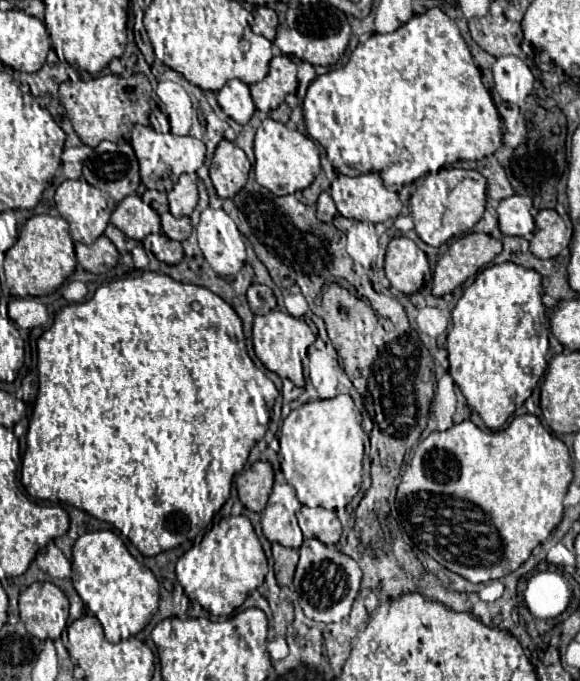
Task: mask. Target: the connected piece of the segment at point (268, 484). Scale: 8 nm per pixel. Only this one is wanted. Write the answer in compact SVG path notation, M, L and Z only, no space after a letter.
M254 462L248 470L244 470L236 478L236 488L240 502L246 506L250 512L262 512L266 508L268 496L272 492L272 482L274 482L274 470L268 462Z

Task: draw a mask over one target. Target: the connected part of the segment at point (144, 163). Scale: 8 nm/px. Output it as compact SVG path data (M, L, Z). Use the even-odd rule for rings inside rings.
M134 126L132 128L132 140L130 140L138 164L140 164L140 180L148 190L160 190L160 192L168 192L178 178L186 172L192 174L196 172L204 160L206 160L206 146L202 140L194 138L194 136L174 136L174 134L160 134L150 126Z

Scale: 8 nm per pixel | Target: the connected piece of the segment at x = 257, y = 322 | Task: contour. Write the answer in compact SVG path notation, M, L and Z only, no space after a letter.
M270 310L266 316L254 318L254 352L258 360L280 378L288 378L292 384L304 388L304 374L302 374L302 356L306 354L306 348L316 340L314 332L302 318L294 318L288 312Z

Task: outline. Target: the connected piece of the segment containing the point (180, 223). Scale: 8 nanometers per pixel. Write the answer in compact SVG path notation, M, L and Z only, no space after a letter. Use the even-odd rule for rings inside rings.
M170 212L162 214L162 232L172 238L172 240L178 240L178 242L184 242L192 228L190 228L190 218L188 216L182 216L182 218L174 218Z

